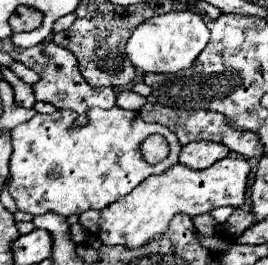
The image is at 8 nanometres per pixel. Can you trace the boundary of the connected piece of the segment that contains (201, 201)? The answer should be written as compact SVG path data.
M226 156L206 170L192 170L192 168L182 166L182 164L174 164L168 172L164 172L160 176L158 174L148 176L140 186L136 186L122 200L116 200L102 210L88 210L88 212L80 214L80 224L90 234L98 236L104 244L120 244L120 246L126 246L126 248L138 248L138 246L150 242L154 236L164 234L168 230L168 222L172 220L174 214L184 212L188 216L198 216L198 214L212 212L214 208L220 208L220 206L232 206L232 208L242 206L246 202L248 174L250 174L250 164L248 164L246 158L240 158L240 156Z

